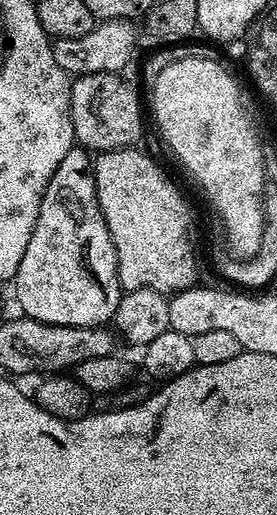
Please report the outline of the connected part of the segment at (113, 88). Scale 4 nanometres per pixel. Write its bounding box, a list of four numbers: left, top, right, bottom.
[72,72,144,154]

